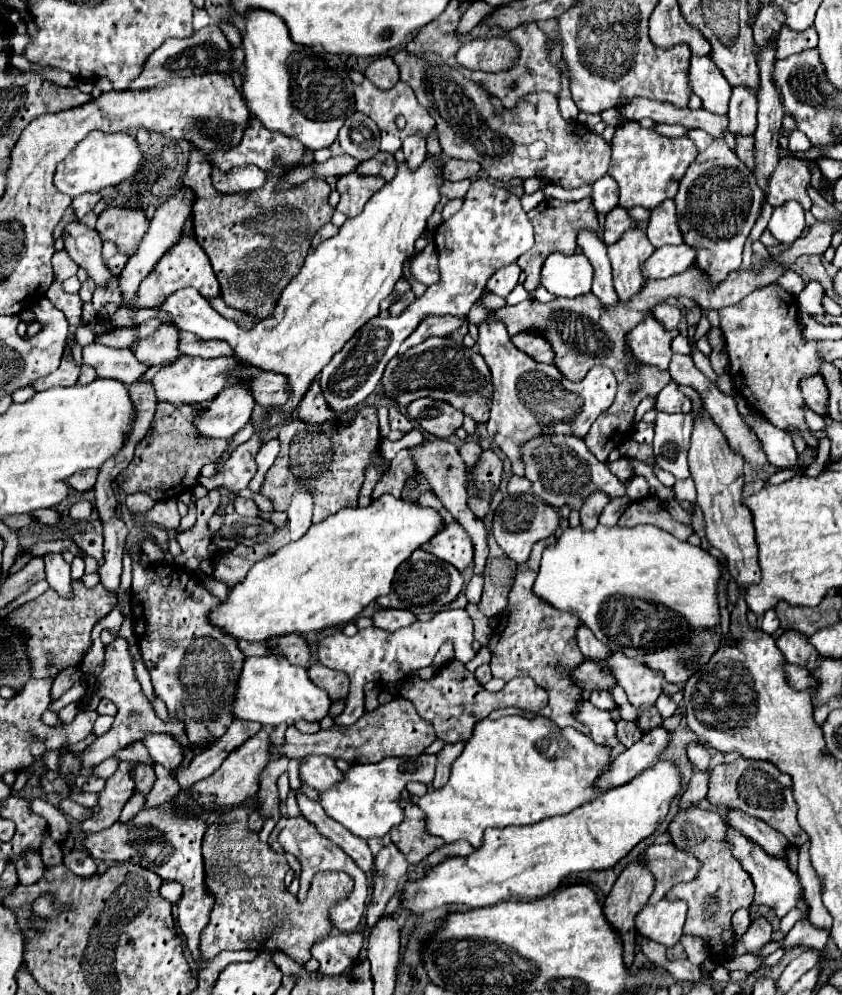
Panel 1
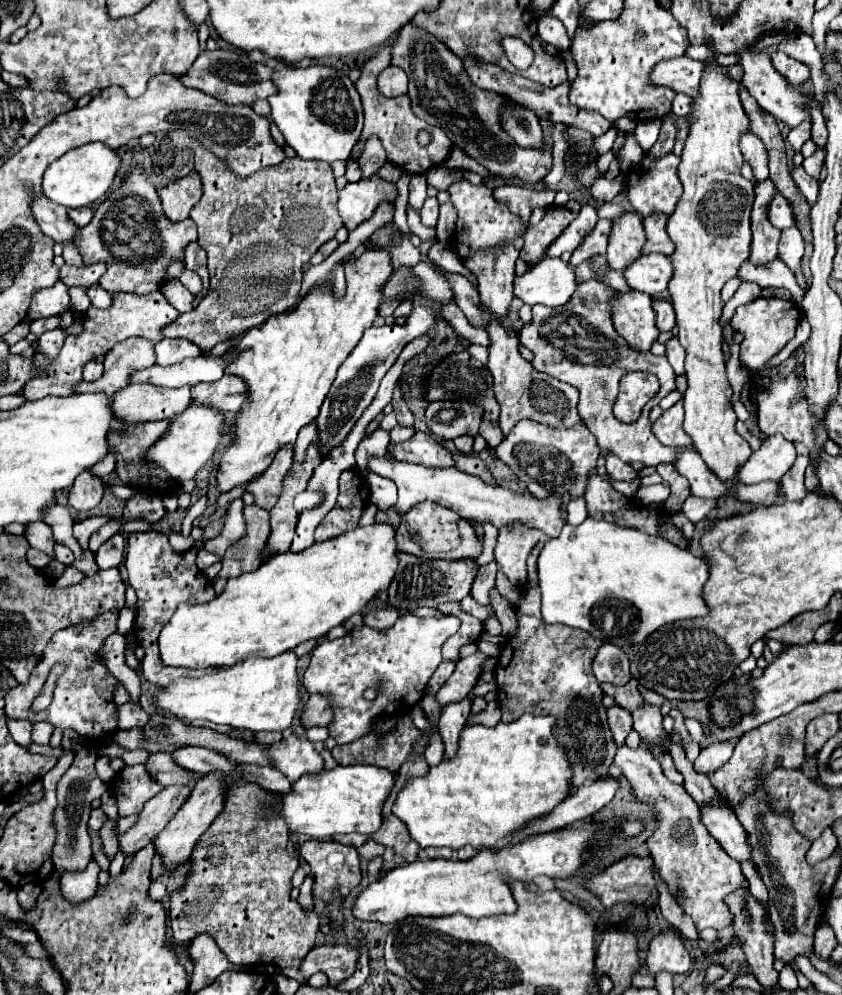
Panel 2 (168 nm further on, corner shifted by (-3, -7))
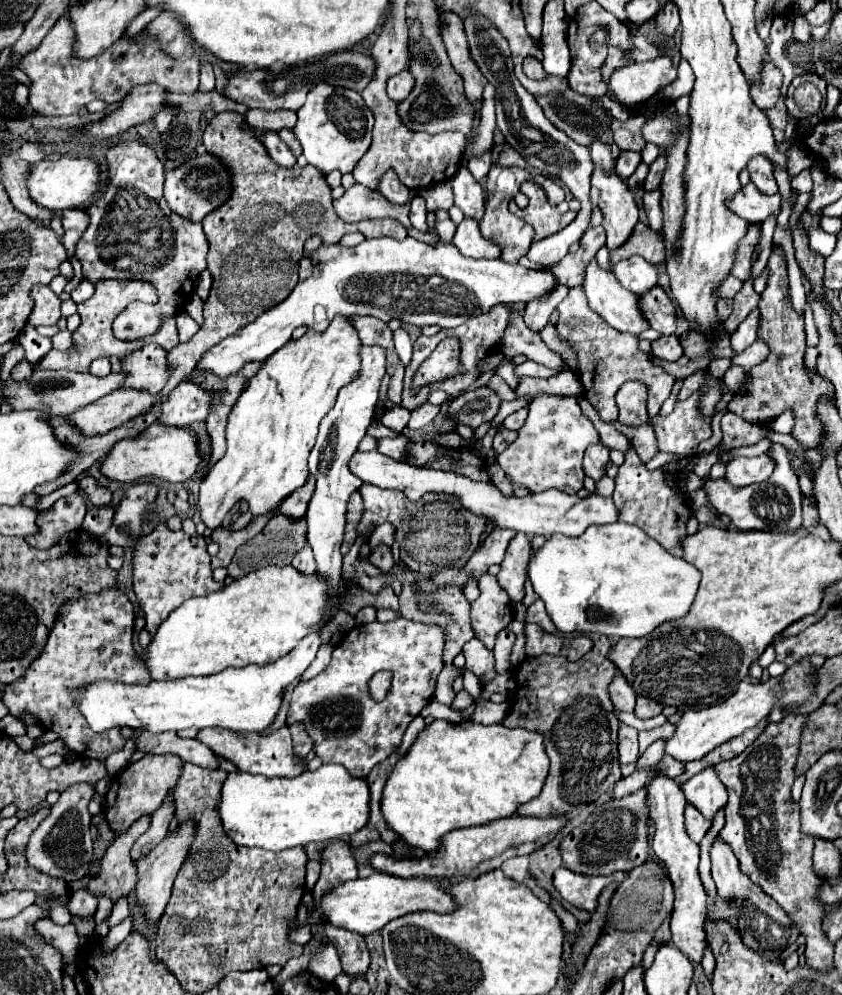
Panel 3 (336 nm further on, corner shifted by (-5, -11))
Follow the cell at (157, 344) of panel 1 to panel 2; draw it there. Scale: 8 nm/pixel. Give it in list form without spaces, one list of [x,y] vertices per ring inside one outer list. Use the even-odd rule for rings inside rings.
[[[132,337],[118,343],[104,359],[104,375],[98,381],[80,381],[74,393],[106,393],[112,397],[118,389],[126,387],[132,373],[148,369],[156,363],[154,345],[148,339]]]

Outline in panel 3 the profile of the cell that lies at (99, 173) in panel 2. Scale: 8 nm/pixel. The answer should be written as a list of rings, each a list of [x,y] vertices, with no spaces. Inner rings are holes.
[[[62,155],[56,159],[42,159],[30,167],[28,189],[30,197],[50,209],[50,211],[64,211],[64,209],[78,209],[86,203],[92,203],[94,197],[100,193],[100,163],[92,157],[72,157]]]

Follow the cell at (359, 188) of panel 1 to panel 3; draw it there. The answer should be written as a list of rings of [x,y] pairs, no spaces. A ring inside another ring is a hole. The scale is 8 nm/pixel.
[[[360,183],[352,189],[346,189],[344,195],[334,201],[334,209],[346,223],[358,223],[368,219],[396,219],[406,229],[412,229],[412,223],[408,219],[410,201],[404,205],[390,203],[384,195],[366,189]]]

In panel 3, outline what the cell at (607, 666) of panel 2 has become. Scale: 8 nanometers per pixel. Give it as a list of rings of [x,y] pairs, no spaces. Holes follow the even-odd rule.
[[[616,671],[614,679],[608,685],[608,695],[616,707],[616,711],[634,711],[634,703],[636,703],[636,691],[628,685],[628,681],[624,679],[624,675],[620,671]]]

